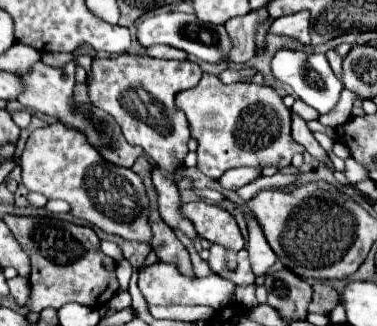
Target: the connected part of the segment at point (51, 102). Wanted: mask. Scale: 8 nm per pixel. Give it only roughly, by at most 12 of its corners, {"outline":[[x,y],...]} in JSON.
{"outline":[[36,62],[18,102],[78,130],[106,158],[132,168],[144,150],[118,122],[76,104],[74,62]]}

